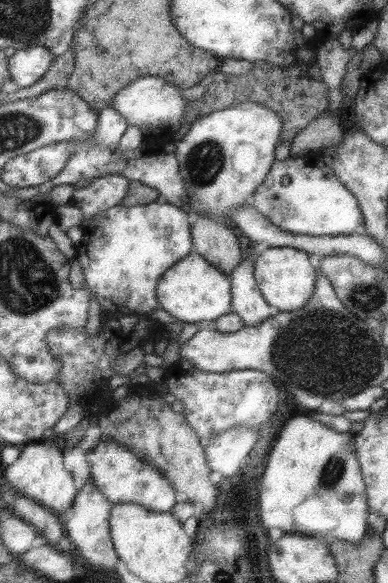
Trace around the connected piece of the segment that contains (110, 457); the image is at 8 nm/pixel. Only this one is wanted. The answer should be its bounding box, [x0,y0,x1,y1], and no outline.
[78,440,178,512]

